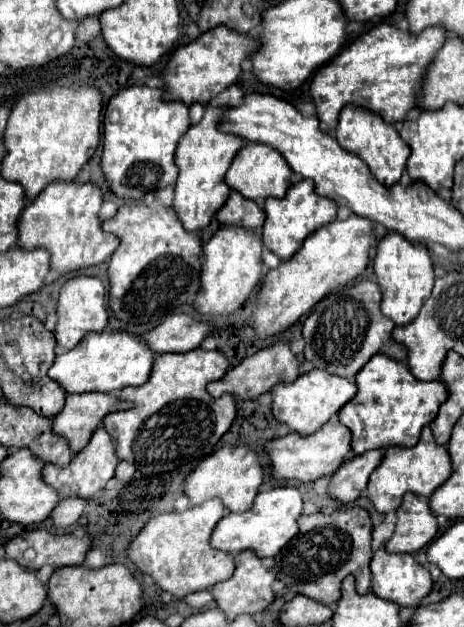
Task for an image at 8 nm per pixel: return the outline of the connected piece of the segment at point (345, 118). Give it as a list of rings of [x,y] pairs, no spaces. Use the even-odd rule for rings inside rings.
[[[353,105],[343,107],[339,113],[339,125],[335,131],[335,139],[339,141],[339,145],[343,149],[347,149],[353,155],[357,155],[359,159],[363,159],[365,165],[369,167],[369,171],[373,173],[373,177],[377,177],[387,189],[391,185],[399,183],[411,151],[409,151],[409,145],[395,131],[395,127],[385,123],[379,115],[359,109],[359,107],[353,107]]]

